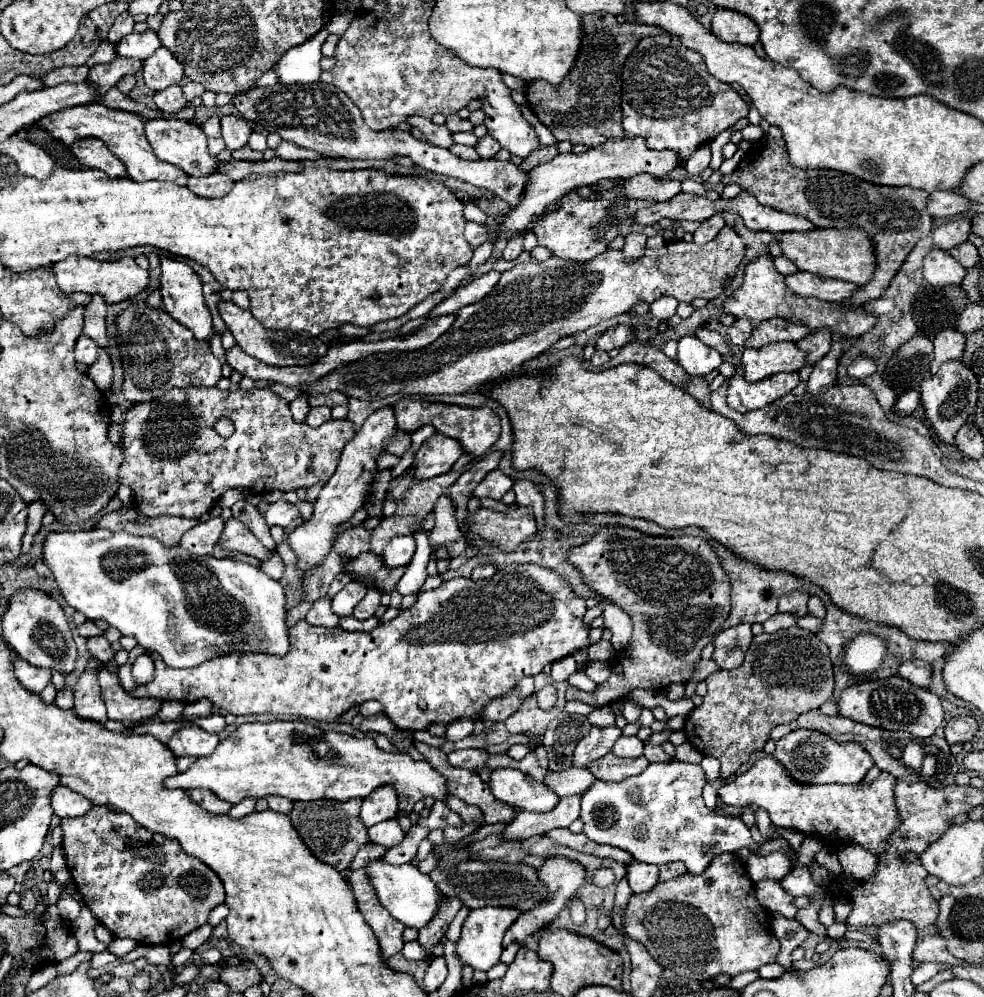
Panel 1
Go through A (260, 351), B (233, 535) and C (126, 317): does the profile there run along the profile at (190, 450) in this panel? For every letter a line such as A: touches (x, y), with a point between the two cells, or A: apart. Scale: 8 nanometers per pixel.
A: apart
B: apart
C: touches (173, 387)

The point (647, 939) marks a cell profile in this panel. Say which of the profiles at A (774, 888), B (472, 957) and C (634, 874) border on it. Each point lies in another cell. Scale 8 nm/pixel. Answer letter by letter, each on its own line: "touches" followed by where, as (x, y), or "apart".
A: touches (759, 901)
B: apart
C: touches (647, 891)

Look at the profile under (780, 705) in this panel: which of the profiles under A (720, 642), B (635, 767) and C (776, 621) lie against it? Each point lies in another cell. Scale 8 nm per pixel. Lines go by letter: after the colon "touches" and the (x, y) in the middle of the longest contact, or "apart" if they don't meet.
A: touches (743, 660)
B: apart
C: touches (779, 630)

